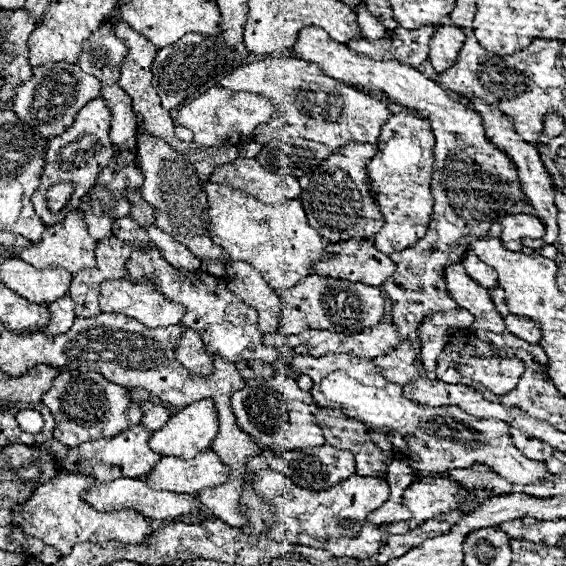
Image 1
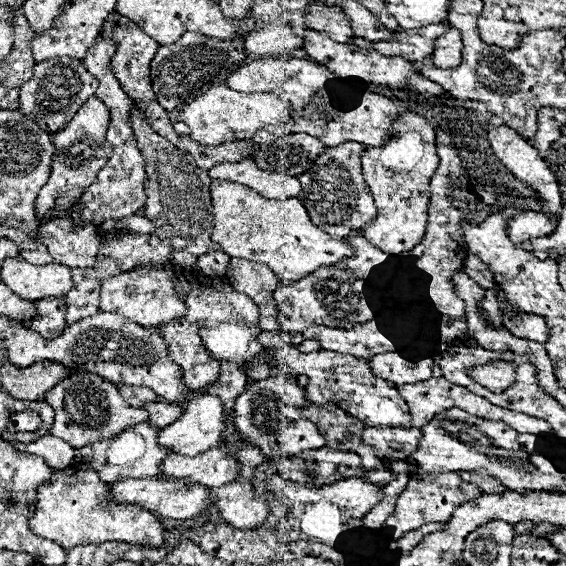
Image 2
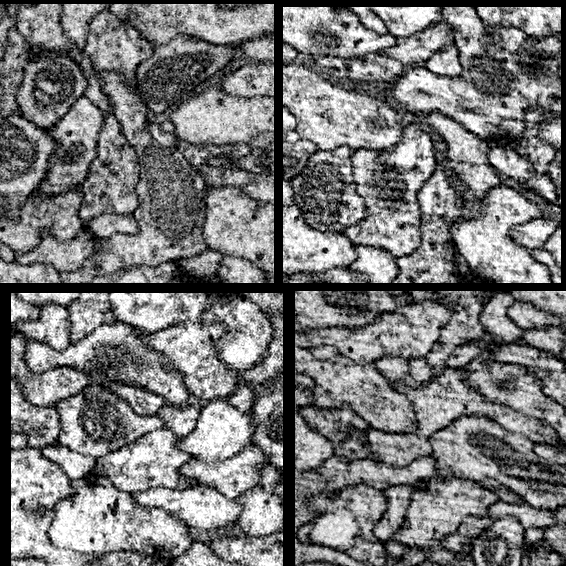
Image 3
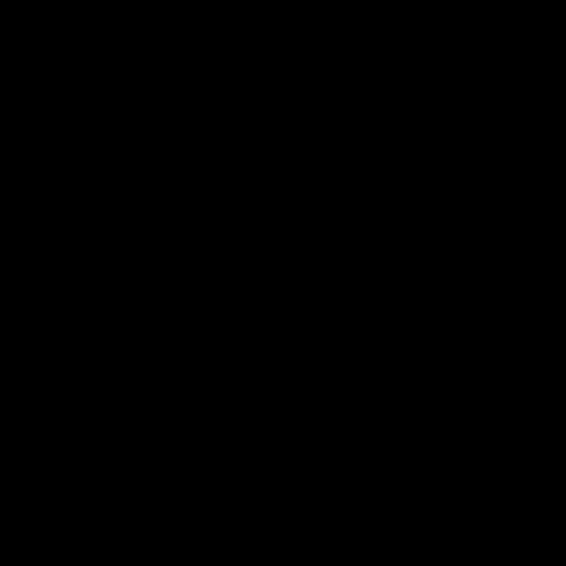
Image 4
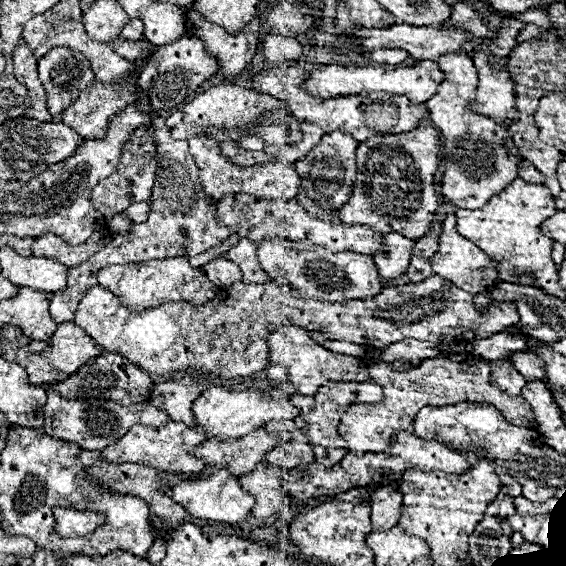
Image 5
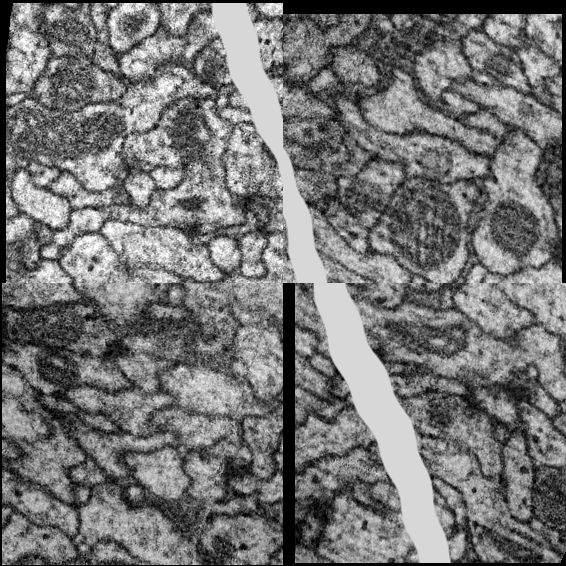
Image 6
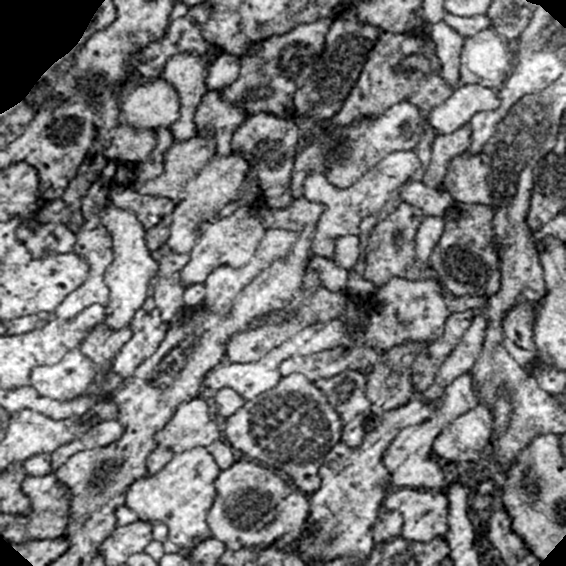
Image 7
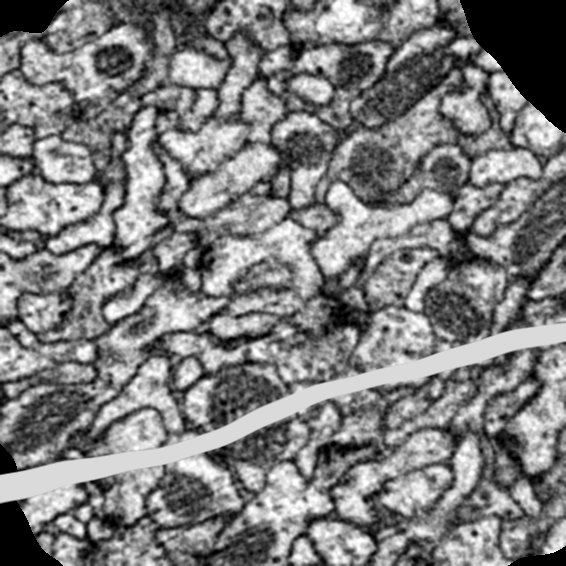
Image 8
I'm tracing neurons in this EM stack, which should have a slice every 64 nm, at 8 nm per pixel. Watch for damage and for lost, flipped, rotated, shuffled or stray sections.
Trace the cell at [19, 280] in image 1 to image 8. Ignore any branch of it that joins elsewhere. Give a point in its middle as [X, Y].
[504, 166]

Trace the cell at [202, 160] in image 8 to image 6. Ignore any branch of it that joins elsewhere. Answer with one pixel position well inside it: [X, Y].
[196, 430]

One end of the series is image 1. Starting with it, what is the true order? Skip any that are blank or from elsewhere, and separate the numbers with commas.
1, 2, 3, 5, 6, 7, 8

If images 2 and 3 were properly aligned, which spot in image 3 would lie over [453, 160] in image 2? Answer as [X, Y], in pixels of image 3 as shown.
[447, 167]

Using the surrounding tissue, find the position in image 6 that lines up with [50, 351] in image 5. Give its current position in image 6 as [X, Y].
[23, 283]

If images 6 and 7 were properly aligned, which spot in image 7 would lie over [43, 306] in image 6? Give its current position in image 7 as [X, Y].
[357, 73]

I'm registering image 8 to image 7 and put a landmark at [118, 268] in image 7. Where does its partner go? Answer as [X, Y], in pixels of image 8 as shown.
[126, 210]

